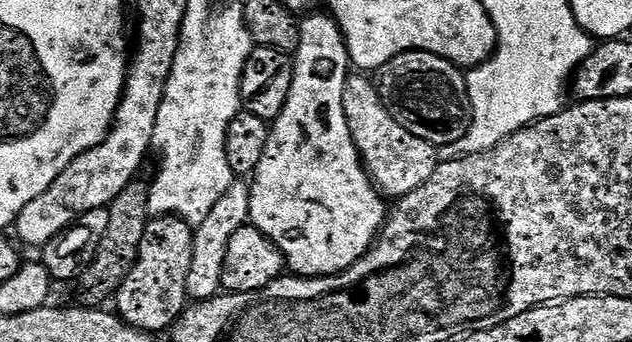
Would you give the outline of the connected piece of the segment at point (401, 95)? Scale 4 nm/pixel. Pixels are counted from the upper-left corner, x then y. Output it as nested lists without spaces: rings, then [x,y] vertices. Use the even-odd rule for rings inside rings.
[[[404,51],[380,68],[377,92],[389,111],[407,129],[438,149],[459,141],[469,132],[471,112],[466,72],[435,53]]]

